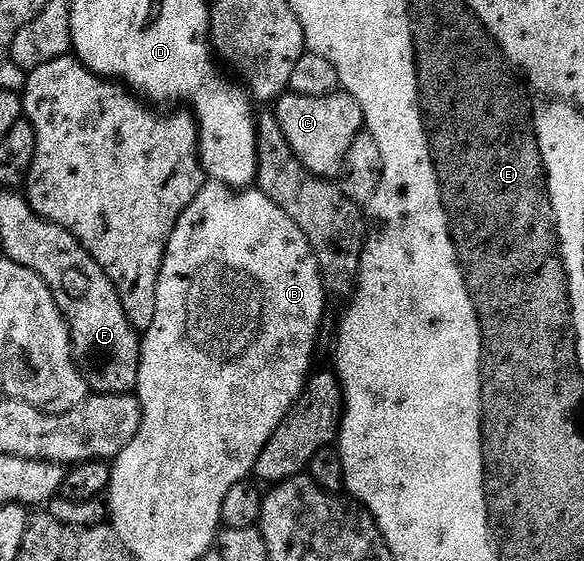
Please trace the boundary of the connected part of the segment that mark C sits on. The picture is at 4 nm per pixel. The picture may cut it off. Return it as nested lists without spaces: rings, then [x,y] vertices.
[[[286,93],[276,100],[275,114],[283,129],[283,137],[287,137],[287,145],[291,145],[295,157],[299,157],[310,173],[330,181],[336,180],[344,172],[351,145],[355,137],[362,134],[365,126],[361,106],[348,93],[327,97],[303,97]]]

